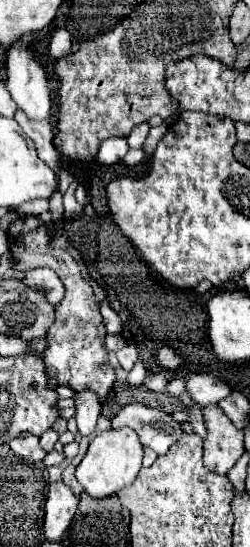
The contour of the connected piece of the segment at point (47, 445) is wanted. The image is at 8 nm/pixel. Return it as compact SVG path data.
M46 431L46 433L42 433L42 437L40 437L40 447L46 451L46 453L50 453L50 451L54 451L54 443L58 441L58 433L56 431Z

